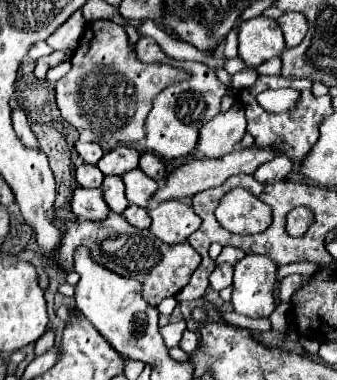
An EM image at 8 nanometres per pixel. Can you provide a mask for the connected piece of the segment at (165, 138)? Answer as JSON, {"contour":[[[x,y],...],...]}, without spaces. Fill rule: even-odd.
{"contour":[[[140,36],[138,46],[136,46],[136,56],[140,62],[168,64],[168,66],[186,70],[190,74],[186,80],[168,86],[154,98],[154,108],[146,118],[146,148],[166,160],[186,158],[198,146],[200,128],[220,112],[220,98],[228,92],[228,88],[226,84],[218,80],[216,72],[210,70],[206,64],[178,62],[178,60],[168,58],[150,36]]]}

